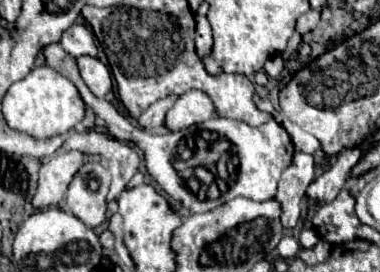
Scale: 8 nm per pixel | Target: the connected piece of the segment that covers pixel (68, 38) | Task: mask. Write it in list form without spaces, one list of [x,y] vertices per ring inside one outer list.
[[[77,23],[73,27],[69,27],[63,33],[63,39],[59,41],[61,47],[71,55],[71,57],[83,57],[83,55],[97,55],[97,47],[95,47],[95,39],[89,27]]]

